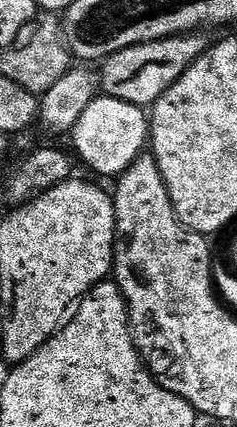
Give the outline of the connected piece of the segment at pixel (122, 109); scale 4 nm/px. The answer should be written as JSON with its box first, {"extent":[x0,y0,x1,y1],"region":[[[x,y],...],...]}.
{"extent":[71,95,151,177],"region":[[[98,95],[83,110],[79,122],[73,127],[71,139],[81,160],[101,176],[120,177],[146,151],[151,136],[151,120],[146,109],[139,104],[128,104],[113,96]]]}

